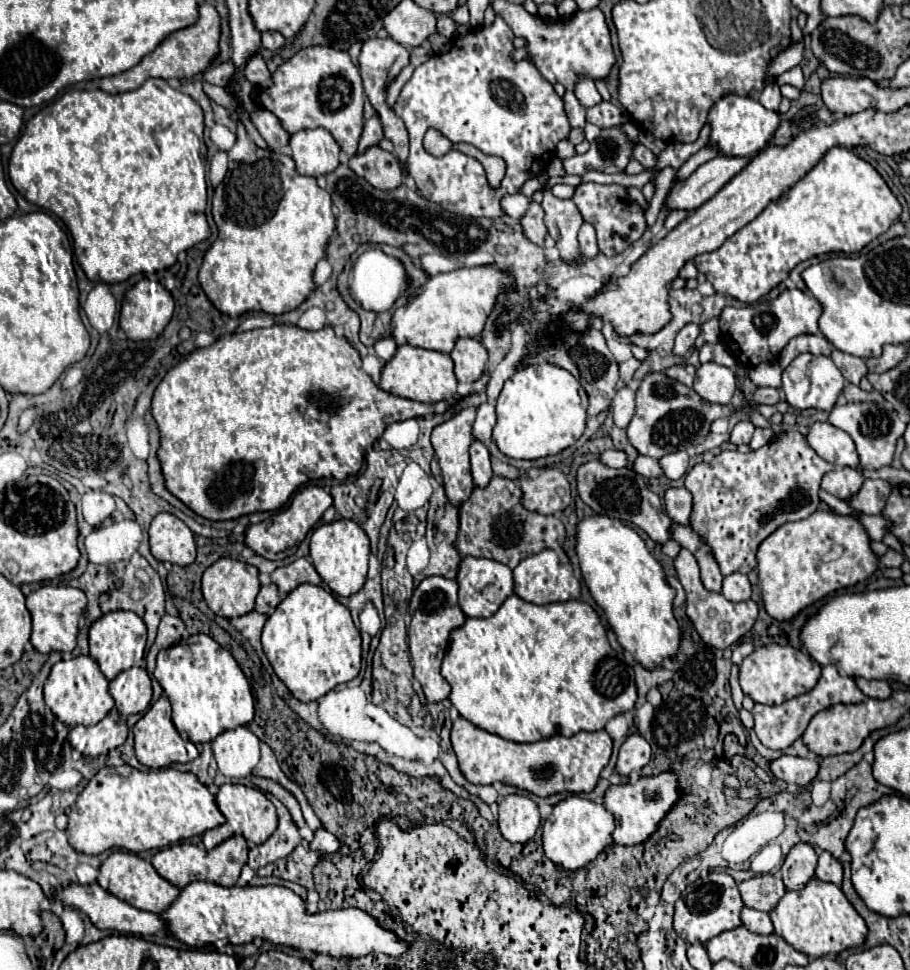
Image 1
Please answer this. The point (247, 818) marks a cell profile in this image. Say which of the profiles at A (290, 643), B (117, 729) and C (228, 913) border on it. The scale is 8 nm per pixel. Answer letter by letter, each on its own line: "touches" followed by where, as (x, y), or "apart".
A: apart
B: apart
C: apart

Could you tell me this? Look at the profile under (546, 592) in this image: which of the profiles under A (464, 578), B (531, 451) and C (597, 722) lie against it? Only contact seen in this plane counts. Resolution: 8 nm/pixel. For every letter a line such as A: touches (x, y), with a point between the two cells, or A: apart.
A: touches (514, 581)
B: apart
C: touches (547, 602)

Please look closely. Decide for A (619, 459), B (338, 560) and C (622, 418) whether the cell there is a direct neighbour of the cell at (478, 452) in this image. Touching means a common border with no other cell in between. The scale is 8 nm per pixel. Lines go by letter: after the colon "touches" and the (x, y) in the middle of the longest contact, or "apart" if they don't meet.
A: apart
B: apart
C: apart

